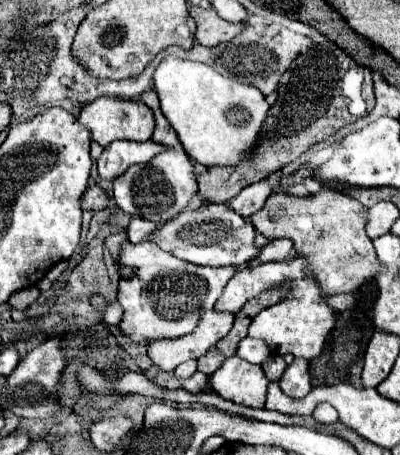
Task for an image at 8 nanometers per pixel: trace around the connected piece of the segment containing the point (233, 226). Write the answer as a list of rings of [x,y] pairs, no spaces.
[[[208,204],[198,210],[184,210],[174,220],[166,222],[162,228],[158,228],[148,240],[160,244],[166,252],[176,254],[176,258],[188,260],[192,264],[200,266],[242,266],[252,262],[260,248],[254,244],[256,228],[250,224],[248,218],[236,214],[226,204]]]

